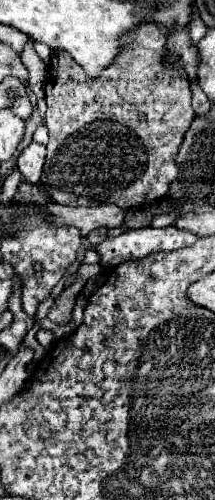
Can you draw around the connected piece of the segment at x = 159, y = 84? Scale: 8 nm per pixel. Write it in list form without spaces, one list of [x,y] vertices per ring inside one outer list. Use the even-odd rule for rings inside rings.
[[[146,23],[142,25],[136,33],[132,33],[128,37],[128,41],[124,41],[124,49],[120,51],[120,55],[116,57],[116,61],[102,71],[102,75],[98,79],[91,79],[86,75],[84,69],[80,65],[76,65],[76,61],[66,53],[66,51],[52,51],[52,61],[48,67],[48,79],[46,79],[46,103],[48,103],[48,111],[46,111],[46,127],[50,131],[50,141],[48,141],[48,153],[46,153],[46,165],[42,171],[42,179],[40,185],[50,193],[50,197],[60,203],[60,205],[84,205],[84,207],[92,207],[92,205],[102,205],[102,203],[114,203],[122,209],[130,209],[130,207],[138,207],[138,205],[148,205],[148,203],[156,203],[162,197],[166,197],[170,183],[178,177],[178,165],[176,165],[176,155],[178,149],[182,145],[184,133],[188,131],[192,119],[194,119],[194,111],[192,111],[192,95],[190,95],[190,83],[186,79],[184,69],[178,67],[164,67],[162,59],[166,55],[166,33],[162,33],[162,29],[154,23]]]

